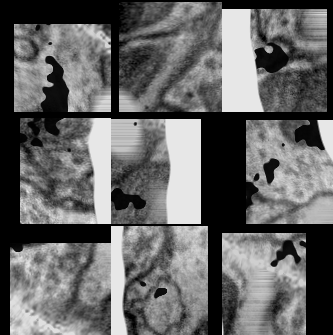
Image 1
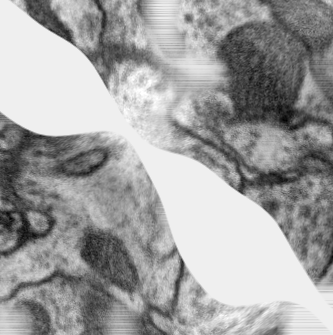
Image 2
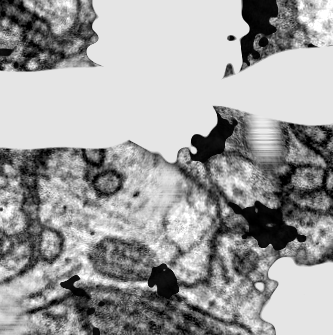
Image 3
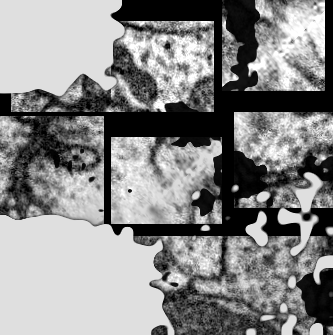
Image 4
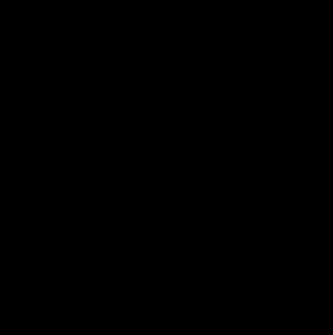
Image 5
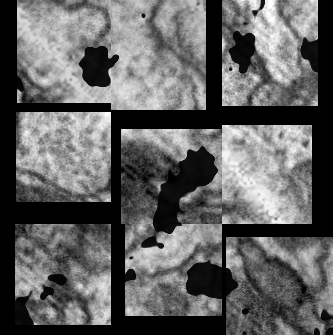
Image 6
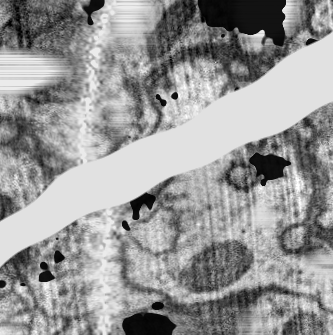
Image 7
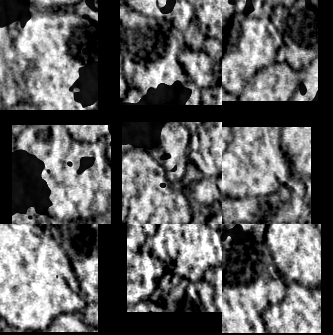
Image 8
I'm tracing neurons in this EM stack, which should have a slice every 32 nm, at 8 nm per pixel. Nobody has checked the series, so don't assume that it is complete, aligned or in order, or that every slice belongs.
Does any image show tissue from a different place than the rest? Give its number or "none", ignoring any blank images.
8

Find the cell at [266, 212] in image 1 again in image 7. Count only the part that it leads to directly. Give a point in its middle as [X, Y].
[41, 330]

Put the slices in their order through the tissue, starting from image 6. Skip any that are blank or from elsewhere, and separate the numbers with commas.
6, 4, 2, 7, 3, 1

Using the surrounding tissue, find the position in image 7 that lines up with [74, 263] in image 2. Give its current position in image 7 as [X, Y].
[255, 275]

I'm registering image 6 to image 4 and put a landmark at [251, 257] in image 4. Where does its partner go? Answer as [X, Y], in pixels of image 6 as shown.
[43, 130]

